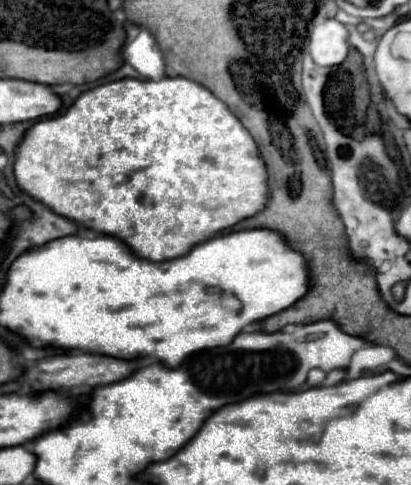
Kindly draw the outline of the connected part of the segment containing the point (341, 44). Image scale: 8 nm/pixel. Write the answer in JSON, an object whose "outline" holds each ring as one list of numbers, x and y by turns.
{"outline":[[334,18,310,28,310,54,318,66,338,66,348,56,348,30]]}

